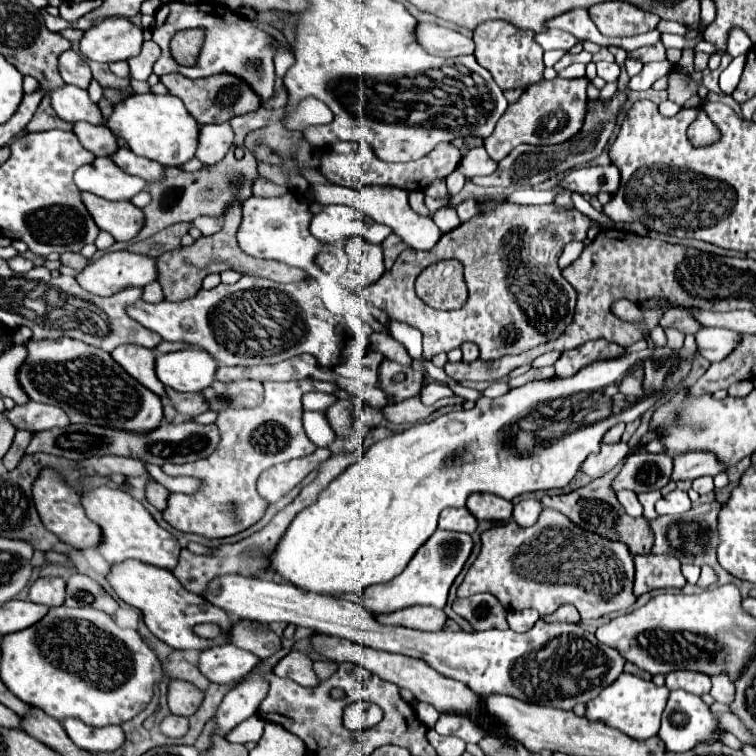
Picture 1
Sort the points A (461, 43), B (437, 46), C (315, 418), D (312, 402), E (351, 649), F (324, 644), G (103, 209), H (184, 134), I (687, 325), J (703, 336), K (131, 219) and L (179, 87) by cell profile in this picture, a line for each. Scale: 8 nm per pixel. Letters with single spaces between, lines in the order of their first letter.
A B
C
D
E F
G K
H
I
J
L

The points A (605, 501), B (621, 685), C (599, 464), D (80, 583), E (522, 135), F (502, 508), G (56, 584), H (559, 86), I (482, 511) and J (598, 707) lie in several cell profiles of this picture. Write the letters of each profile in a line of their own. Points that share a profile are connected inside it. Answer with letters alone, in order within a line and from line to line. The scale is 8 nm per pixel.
A
B J
C
D
E H
F I
G

